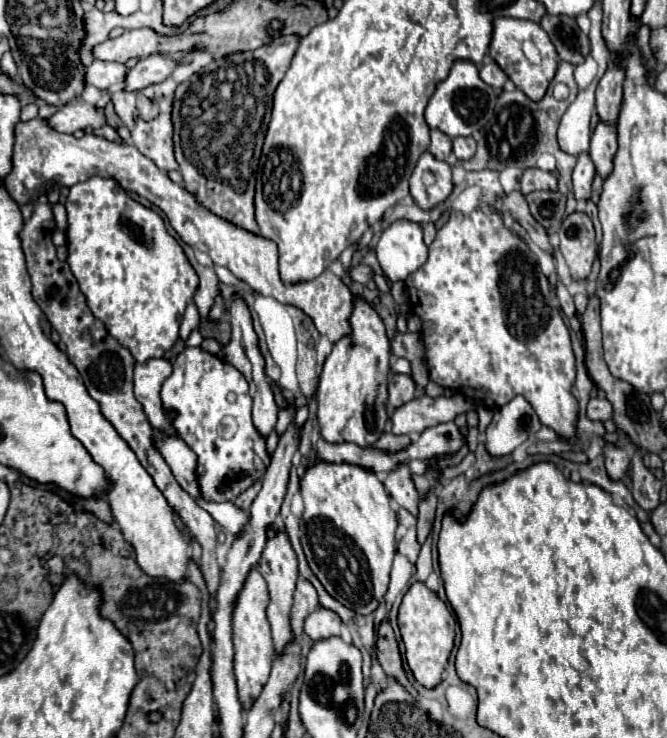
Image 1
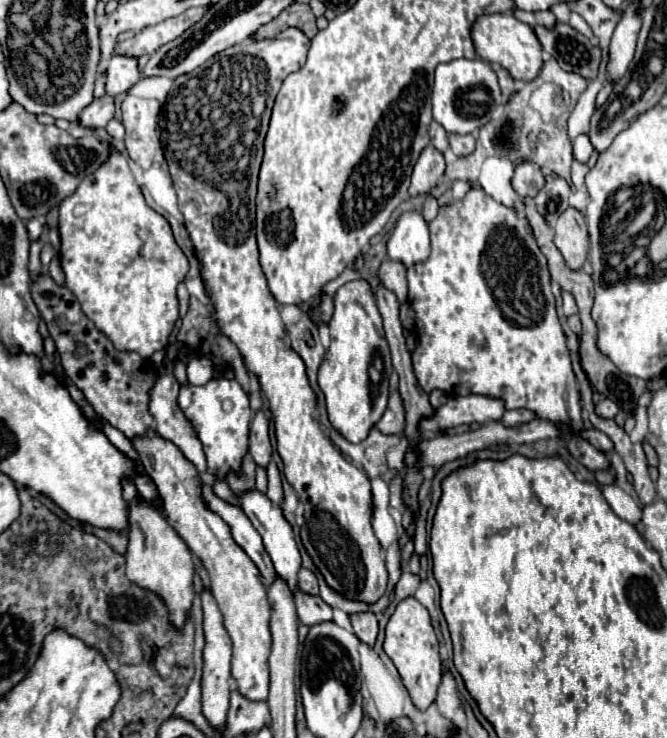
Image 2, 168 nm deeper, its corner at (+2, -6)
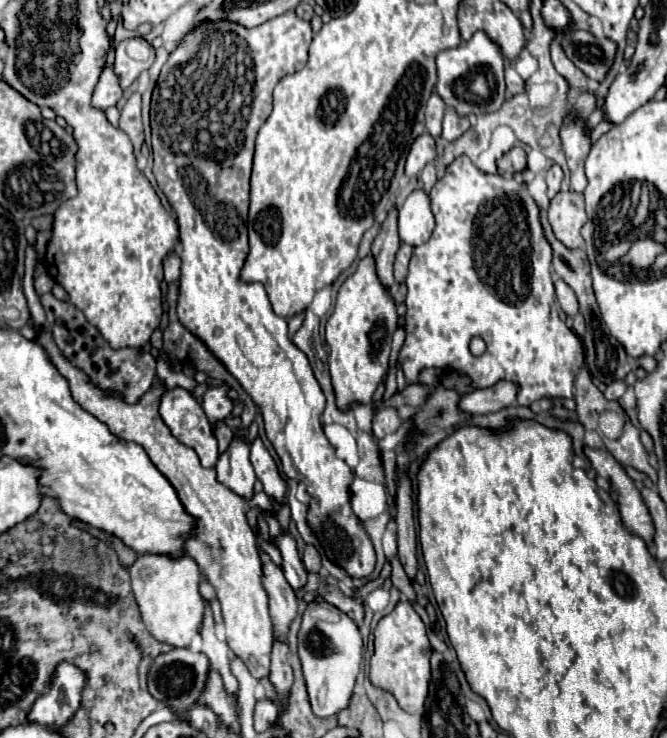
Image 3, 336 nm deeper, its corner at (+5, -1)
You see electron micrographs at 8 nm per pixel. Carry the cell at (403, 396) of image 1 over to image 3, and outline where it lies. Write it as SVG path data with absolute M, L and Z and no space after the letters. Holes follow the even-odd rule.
M386 406L386 408L378 410L378 414L374 416L372 430L374 430L374 436L376 436L378 440L382 440L386 434L396 432L396 430L400 428L400 424L402 424L402 420L400 420L400 416L398 416L396 408Z

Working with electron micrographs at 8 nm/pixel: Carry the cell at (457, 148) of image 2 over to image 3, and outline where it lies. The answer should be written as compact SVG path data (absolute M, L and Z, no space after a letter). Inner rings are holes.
M446 110L446 116L444 116L444 132L442 132L442 138L446 138L448 142L454 142L458 136L462 136L466 130L470 128L470 122L468 118L464 116L458 116L454 110Z

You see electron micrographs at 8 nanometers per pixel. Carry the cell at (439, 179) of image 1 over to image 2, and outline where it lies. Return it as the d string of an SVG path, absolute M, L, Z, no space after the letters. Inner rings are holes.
M427 145L415 167L413 167L413 175L411 175L411 187L409 187L409 193L411 195L419 195L419 193L429 193L437 181L441 179L441 175L445 173L445 161L443 161L443 155L433 147L433 145Z

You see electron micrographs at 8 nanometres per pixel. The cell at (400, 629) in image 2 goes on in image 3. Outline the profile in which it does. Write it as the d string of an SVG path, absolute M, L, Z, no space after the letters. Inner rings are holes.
M400 600L374 630L374 654L370 660L372 684L392 692L406 712L422 712L430 684L430 652L432 646L420 614L408 600Z

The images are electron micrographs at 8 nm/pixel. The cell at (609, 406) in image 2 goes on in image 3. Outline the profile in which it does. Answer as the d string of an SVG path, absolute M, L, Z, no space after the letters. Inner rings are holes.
M612 382L606 390L604 390L604 396L606 400L618 400L626 390L626 384L624 382Z

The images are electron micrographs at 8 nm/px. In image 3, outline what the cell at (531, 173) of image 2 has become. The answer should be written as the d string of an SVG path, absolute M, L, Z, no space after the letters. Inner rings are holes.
M520 146L512 148L508 154L504 154L500 160L498 160L498 170L500 172L510 172L512 176L518 176L526 170L526 154Z

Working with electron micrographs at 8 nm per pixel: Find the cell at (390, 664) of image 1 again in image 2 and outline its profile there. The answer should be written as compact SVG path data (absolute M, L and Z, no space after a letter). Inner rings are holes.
M365 611L365 613L353 613L349 615L349 621L353 625L353 631L355 635L367 643L369 647L375 645L375 639L377 639L377 619L371 611Z

